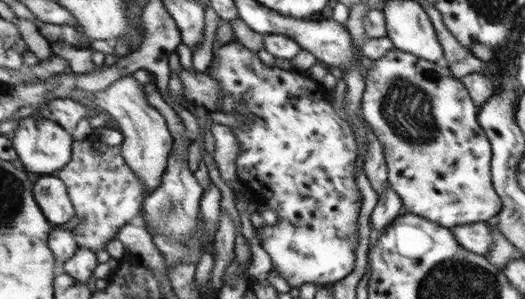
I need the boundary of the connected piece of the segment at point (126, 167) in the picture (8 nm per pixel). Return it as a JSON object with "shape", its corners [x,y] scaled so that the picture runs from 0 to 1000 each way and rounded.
{"shape":[[[147,468],[141,482],[139,542],[107,585],[126,602],[154,739],[139,766],[143,803],[154,829],[170,829],[181,843],[202,833],[208,806],[223,799],[229,759],[270,719],[276,672],[286,649],[269,589],[236,535],[234,482],[215,492],[192,468]]]}

